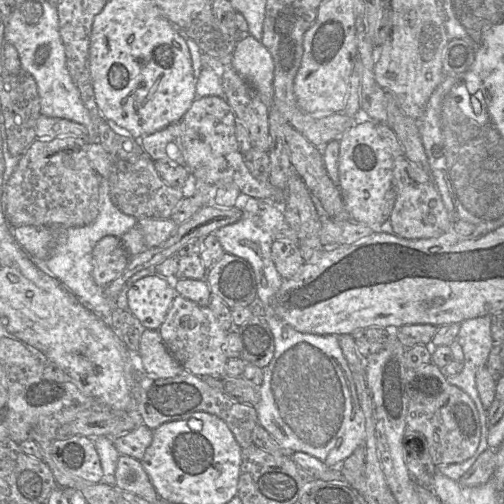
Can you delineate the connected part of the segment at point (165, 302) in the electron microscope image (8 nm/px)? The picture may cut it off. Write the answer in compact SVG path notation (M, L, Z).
M146 276L128 288L128 310L146 329L159 330L177 295L163 276Z

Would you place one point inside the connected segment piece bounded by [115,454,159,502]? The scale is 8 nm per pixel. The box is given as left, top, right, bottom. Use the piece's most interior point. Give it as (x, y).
(130, 475)

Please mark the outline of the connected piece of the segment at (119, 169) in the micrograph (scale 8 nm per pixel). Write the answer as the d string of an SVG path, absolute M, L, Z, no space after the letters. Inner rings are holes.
M89 72L77 82L80 97L92 119L92 129L97 135L97 141L110 156L111 173L108 178L110 197L113 204L124 214L136 219L169 219L176 205L184 199L181 189L168 186L154 167L154 161L143 149L140 140L132 136L122 136L115 133L109 122L101 114L95 101Z

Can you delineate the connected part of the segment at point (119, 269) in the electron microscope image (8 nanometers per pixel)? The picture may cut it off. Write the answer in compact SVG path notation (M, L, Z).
M109 235L98 241L92 251L93 279L96 284L105 288L120 277L130 258L120 238Z

